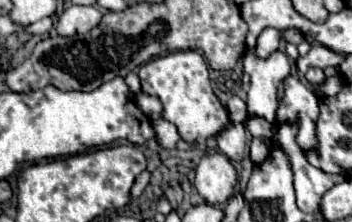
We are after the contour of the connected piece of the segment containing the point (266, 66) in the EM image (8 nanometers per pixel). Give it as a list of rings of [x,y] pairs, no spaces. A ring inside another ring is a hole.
[[[248,49],[248,53],[244,55],[244,71],[252,79],[246,99],[248,115],[258,115],[276,123],[274,115],[278,109],[278,83],[290,75],[286,53],[274,51],[270,53],[270,57],[262,59],[254,49]]]

